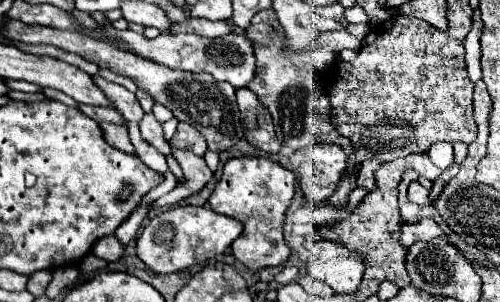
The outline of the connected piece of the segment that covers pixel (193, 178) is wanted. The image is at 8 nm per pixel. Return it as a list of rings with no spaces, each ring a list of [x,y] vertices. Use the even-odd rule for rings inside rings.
[[[171,148],[171,153],[184,171],[184,183],[178,183],[168,195],[154,201],[154,207],[174,205],[174,203],[198,193],[212,179],[212,171],[206,167],[206,161],[202,157],[196,157],[191,151],[182,149]]]

